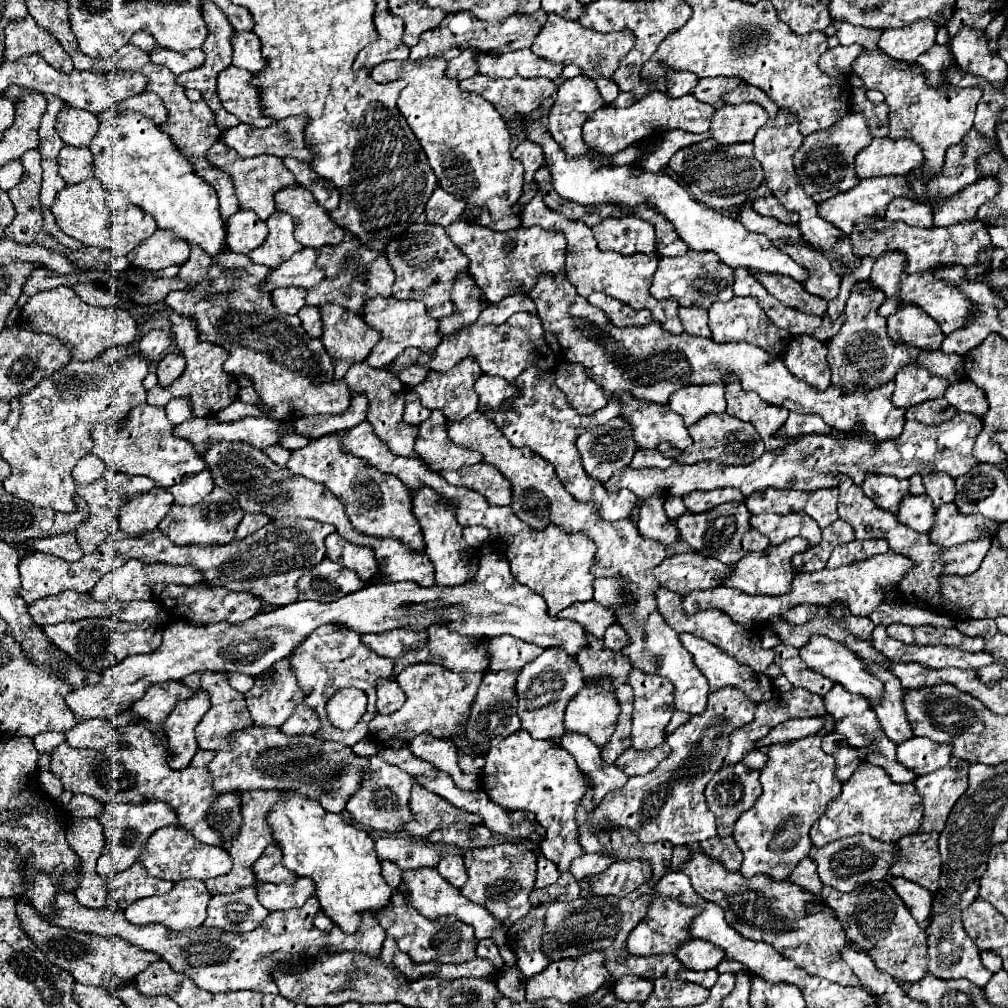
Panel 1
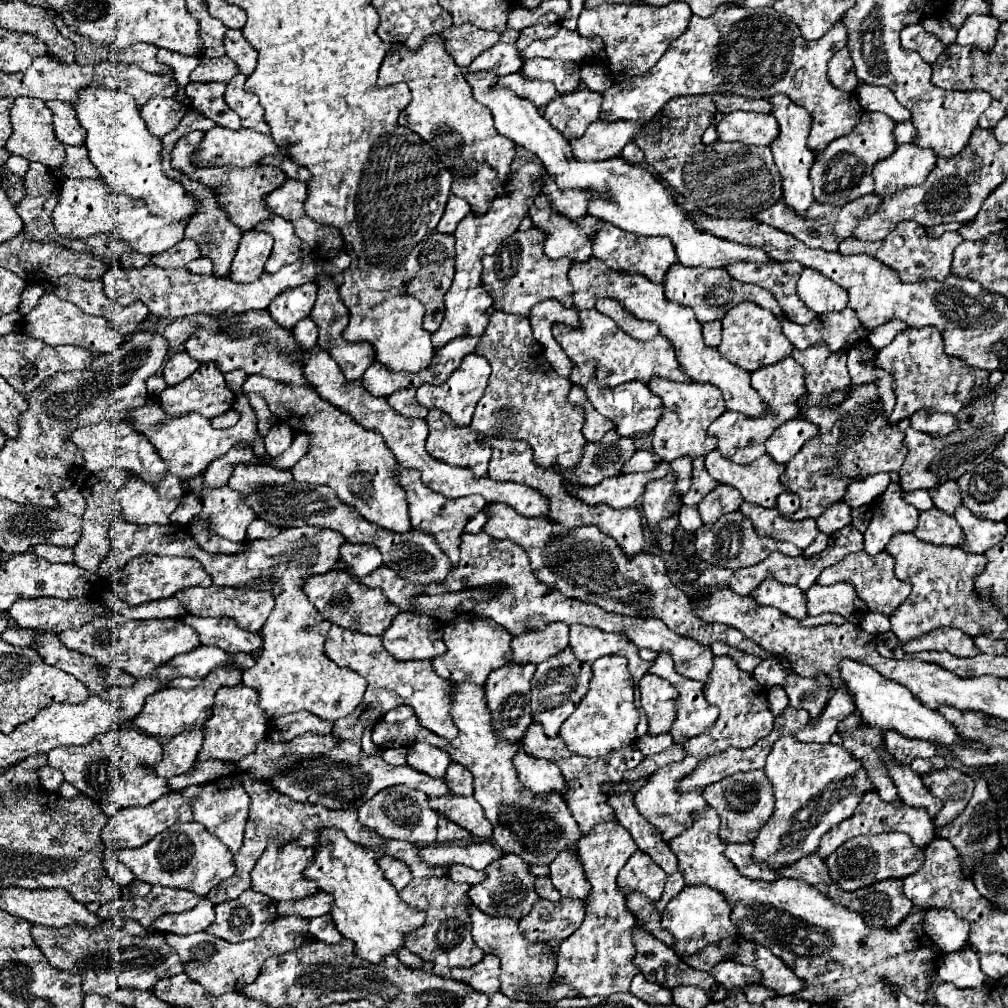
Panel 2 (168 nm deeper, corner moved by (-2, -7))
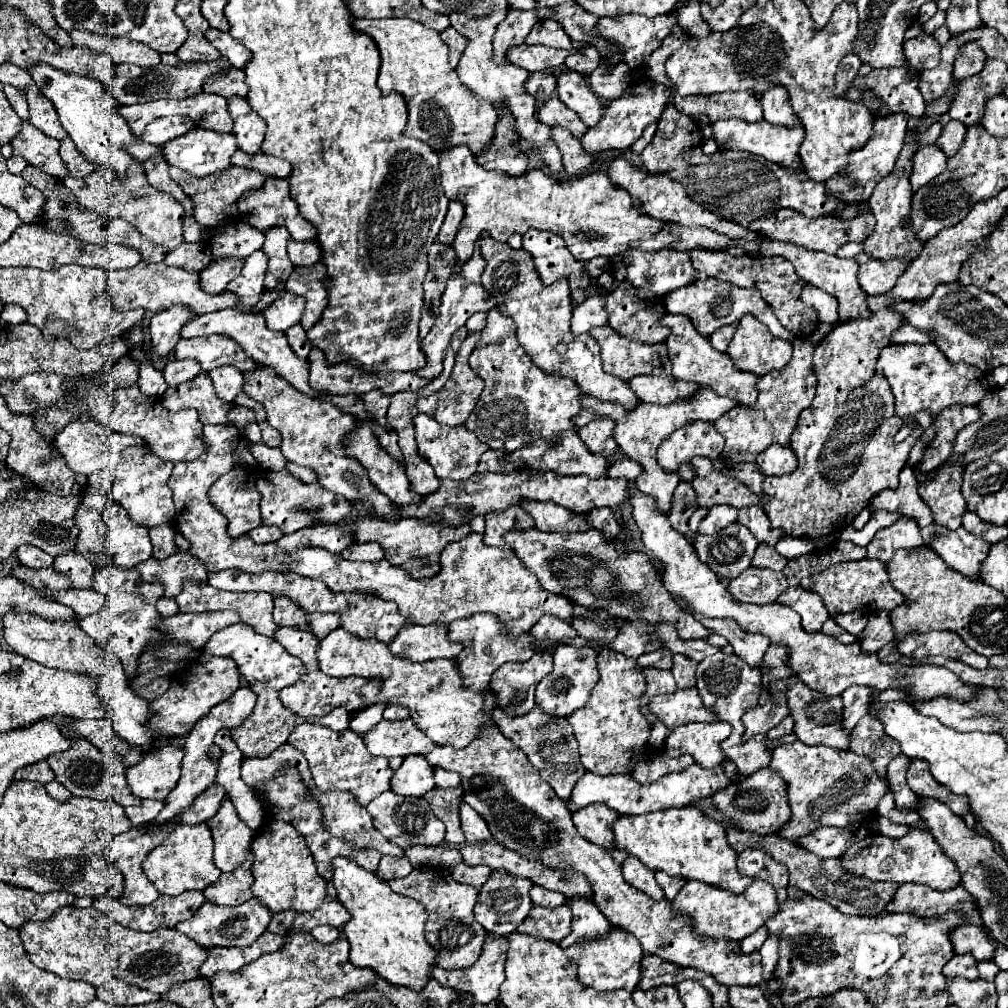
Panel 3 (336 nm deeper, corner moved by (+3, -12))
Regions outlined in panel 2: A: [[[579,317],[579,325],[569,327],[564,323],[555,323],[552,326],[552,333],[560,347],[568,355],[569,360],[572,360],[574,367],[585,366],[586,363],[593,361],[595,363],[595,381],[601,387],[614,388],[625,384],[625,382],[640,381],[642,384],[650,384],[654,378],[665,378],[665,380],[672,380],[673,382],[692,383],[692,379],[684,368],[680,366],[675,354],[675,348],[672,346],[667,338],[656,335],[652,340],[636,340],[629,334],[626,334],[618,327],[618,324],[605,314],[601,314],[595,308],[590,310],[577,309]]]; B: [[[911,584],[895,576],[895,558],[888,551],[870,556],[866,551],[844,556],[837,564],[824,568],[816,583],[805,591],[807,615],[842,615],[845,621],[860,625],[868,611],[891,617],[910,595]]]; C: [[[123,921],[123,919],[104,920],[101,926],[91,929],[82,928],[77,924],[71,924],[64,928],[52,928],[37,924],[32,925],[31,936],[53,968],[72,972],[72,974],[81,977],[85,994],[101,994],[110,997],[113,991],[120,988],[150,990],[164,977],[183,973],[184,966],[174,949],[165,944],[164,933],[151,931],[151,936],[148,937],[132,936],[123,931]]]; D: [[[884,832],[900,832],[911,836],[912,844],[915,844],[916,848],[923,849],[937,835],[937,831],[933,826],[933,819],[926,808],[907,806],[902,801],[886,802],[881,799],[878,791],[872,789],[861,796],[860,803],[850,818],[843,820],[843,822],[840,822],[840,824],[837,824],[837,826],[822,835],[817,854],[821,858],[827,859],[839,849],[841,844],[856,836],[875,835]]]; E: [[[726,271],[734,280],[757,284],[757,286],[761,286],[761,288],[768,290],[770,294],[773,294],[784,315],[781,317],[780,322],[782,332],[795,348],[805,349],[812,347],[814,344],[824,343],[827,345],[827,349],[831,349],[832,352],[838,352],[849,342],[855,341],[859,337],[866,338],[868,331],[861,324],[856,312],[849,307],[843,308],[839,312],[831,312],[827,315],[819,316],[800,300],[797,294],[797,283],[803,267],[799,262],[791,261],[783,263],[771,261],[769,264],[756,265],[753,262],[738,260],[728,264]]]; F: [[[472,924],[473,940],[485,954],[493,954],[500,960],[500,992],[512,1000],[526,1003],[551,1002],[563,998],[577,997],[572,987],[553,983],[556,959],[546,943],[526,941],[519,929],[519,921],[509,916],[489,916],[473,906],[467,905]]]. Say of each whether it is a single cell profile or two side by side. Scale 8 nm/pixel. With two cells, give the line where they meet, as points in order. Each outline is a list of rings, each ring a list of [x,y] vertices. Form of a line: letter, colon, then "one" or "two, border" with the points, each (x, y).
A: one
B: two, border (816, 583), (849, 582), (869, 610)
C: one
D: one
E: two, border (816, 314), (805, 324), (796, 323), (784, 316)
F: one

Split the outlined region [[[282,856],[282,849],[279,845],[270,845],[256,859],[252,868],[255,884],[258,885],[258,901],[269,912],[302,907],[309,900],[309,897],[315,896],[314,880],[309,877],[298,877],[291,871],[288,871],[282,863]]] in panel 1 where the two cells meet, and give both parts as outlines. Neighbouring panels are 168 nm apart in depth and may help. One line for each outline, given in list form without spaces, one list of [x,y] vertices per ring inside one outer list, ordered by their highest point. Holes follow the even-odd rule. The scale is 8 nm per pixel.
[[[270,845],[264,853],[256,859],[252,872],[255,884],[293,884],[298,876],[288,871],[282,863],[282,849],[279,845]]]
[[[298,877],[296,882],[290,885],[258,885],[258,901],[269,912],[302,907],[312,896],[315,896],[315,884],[309,877]]]

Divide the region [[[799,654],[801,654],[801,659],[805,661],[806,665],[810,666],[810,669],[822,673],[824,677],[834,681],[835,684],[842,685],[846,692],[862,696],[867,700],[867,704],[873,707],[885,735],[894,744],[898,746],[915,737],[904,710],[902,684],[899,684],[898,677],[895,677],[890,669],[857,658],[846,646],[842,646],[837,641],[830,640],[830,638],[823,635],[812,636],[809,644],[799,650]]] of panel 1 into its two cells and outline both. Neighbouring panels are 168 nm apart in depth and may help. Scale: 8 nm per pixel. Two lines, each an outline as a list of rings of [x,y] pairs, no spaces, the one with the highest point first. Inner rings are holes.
[[[823,635],[812,636],[809,644],[799,650],[799,654],[801,654],[801,659],[805,661],[806,665],[810,666],[810,669],[822,673],[824,677],[834,681],[835,684],[842,685],[846,692],[862,696],[871,707],[881,704],[885,698],[885,682],[875,674],[870,673],[865,660],[857,658],[850,649],[837,643],[837,641],[830,640]]]
[[[866,662],[866,665],[870,673],[875,674],[885,682],[885,698],[881,701],[881,704],[873,707],[873,711],[876,713],[877,719],[888,739],[897,746],[901,745],[901,743],[915,737],[904,710],[902,684],[899,684],[898,677],[895,677],[890,669],[869,662]]]

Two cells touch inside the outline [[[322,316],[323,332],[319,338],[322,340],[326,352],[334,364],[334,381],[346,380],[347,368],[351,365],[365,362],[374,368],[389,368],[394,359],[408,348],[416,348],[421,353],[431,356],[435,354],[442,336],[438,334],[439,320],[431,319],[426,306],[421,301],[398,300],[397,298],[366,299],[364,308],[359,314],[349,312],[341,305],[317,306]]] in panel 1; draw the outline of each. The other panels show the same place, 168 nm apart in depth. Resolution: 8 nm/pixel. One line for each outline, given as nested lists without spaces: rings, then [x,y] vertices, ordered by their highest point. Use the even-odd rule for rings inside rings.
[[[381,297],[366,299],[364,308],[359,315],[370,328],[377,329],[380,333],[380,338],[372,352],[365,359],[365,363],[370,367],[389,368],[394,359],[408,348],[416,348],[421,353],[433,356],[442,340],[442,336],[438,334],[439,320],[431,319],[426,306],[421,301]]]
[[[327,304],[317,306],[317,309],[319,309],[320,316],[322,316],[323,326],[322,336],[319,339],[322,340],[332,364],[334,364],[334,381],[346,380],[347,368],[365,362],[378,338],[380,338],[380,333],[377,329],[370,328],[361,315],[351,313],[341,305]]]

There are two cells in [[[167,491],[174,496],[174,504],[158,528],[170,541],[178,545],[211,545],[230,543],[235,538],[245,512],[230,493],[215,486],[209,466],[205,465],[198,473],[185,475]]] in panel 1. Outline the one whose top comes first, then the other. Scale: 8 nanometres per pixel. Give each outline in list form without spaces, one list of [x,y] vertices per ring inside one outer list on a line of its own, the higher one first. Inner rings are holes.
[[[209,466],[194,474],[187,474],[178,484],[167,488],[174,496],[174,504],[181,506],[192,506],[201,503],[214,489],[214,481],[210,474]]]
[[[214,486],[212,492],[201,503],[192,506],[172,504],[170,512],[158,524],[158,528],[178,545],[211,545],[230,543],[235,538],[236,528],[245,512],[238,501],[226,490]]]

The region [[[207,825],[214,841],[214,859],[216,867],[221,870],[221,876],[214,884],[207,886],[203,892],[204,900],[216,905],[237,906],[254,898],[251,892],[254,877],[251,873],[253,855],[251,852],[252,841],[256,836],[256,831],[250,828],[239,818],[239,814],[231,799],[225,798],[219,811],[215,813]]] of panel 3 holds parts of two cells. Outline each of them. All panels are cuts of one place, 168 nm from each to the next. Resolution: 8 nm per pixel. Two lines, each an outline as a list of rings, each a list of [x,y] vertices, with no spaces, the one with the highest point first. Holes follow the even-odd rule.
[[[225,798],[219,811],[207,825],[214,841],[214,859],[221,872],[236,871],[238,866],[248,858],[256,831],[239,818],[231,799]]]
[[[252,852],[236,871],[221,872],[221,876],[214,884],[207,886],[203,892],[204,900],[216,905],[237,906],[254,898],[251,892],[254,877],[251,873],[253,863]]]

